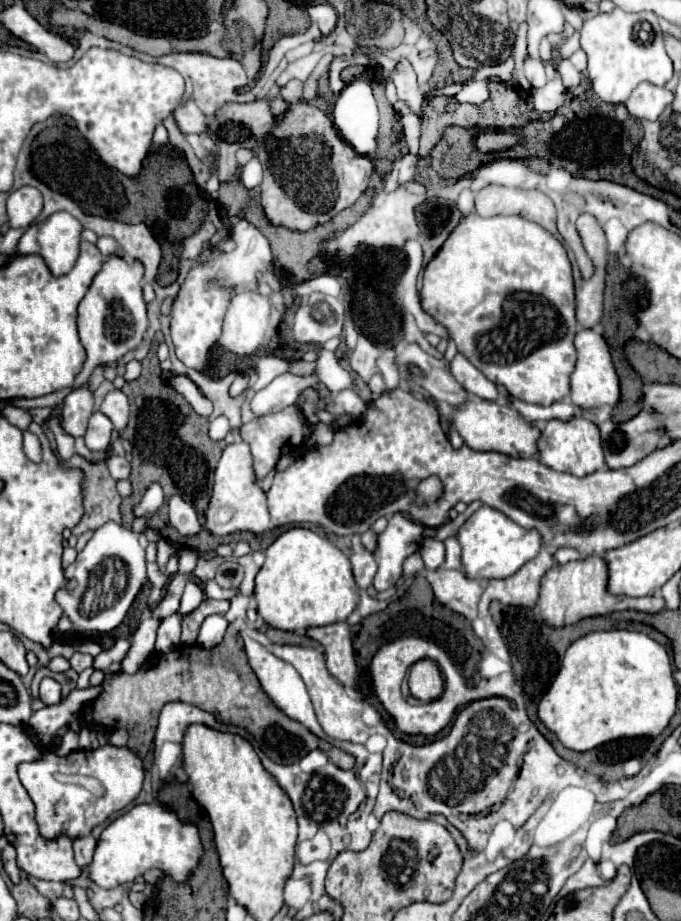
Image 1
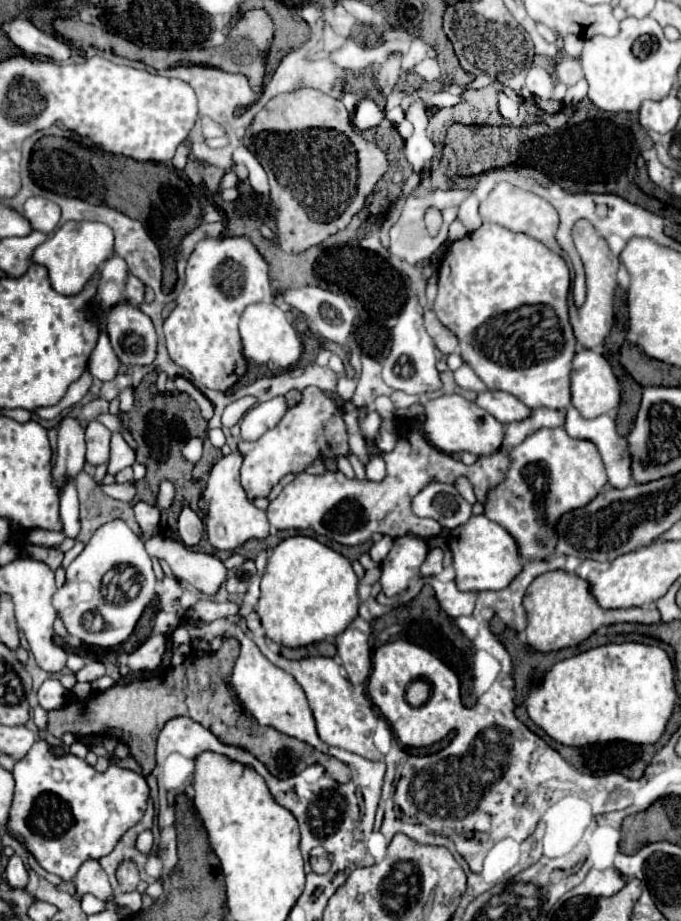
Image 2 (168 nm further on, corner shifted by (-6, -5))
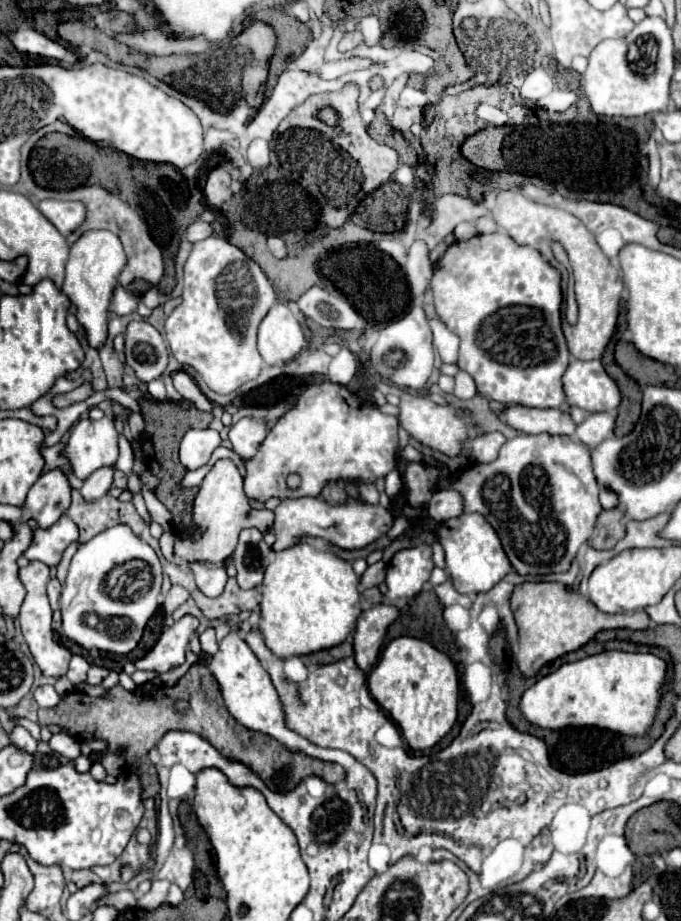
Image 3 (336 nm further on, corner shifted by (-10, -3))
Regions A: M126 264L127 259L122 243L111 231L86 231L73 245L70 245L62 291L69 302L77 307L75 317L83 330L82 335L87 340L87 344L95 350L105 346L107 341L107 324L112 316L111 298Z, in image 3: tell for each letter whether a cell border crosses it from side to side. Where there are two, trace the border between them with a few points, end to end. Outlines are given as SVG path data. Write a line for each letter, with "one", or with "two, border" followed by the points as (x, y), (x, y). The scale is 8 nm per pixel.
A: one

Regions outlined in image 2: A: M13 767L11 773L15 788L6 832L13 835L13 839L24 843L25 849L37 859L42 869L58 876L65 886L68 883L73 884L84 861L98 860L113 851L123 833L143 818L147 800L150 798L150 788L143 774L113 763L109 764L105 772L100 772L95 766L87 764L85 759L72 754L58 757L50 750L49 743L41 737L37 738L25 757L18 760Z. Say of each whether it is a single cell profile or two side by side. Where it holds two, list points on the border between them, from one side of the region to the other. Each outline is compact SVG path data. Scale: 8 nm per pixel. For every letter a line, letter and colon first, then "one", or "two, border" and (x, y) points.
A: one

